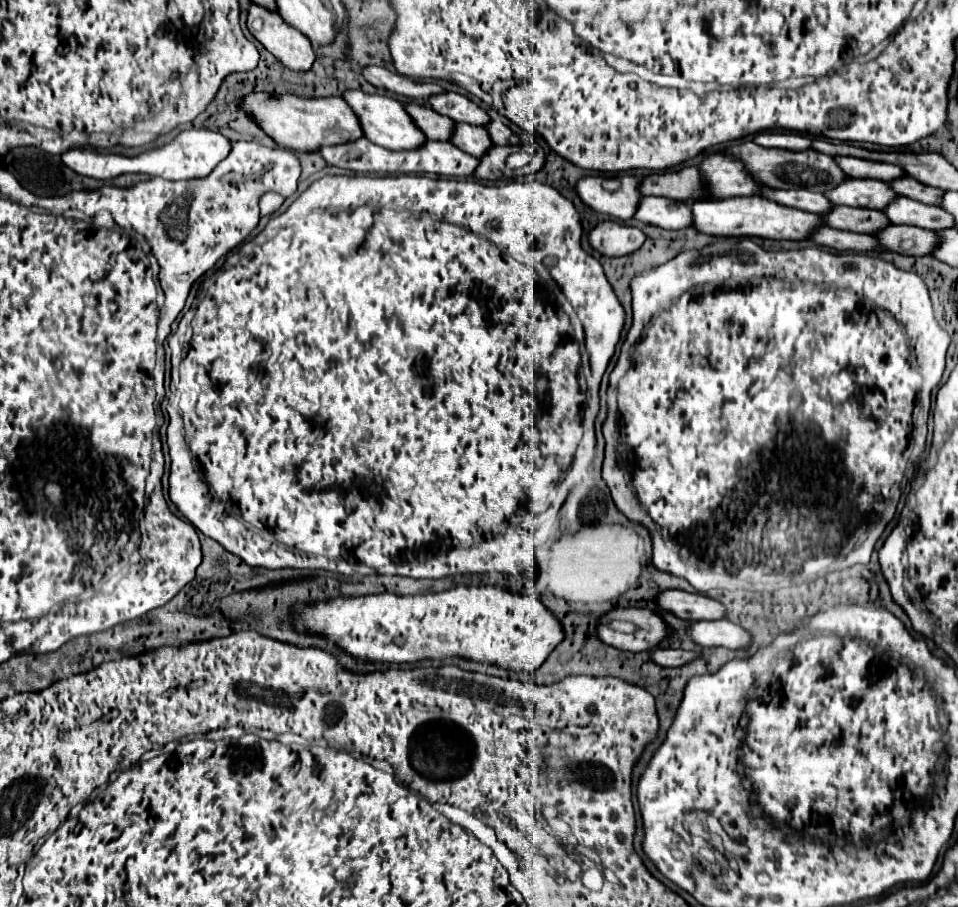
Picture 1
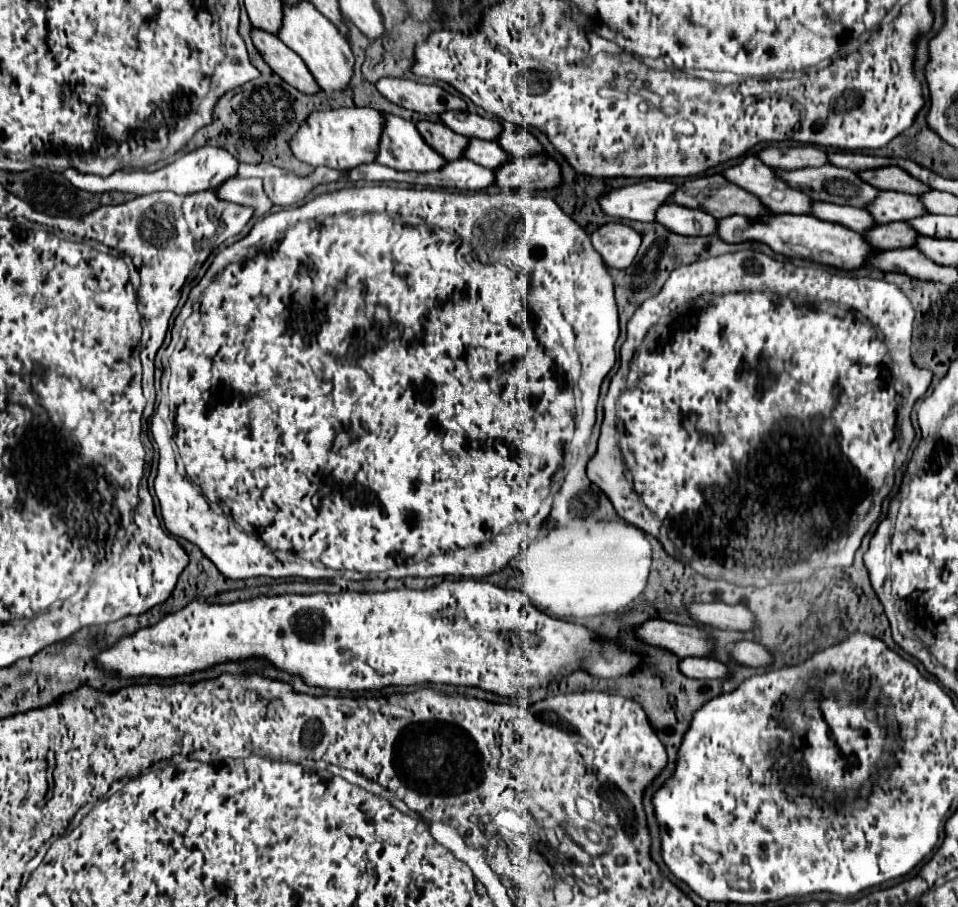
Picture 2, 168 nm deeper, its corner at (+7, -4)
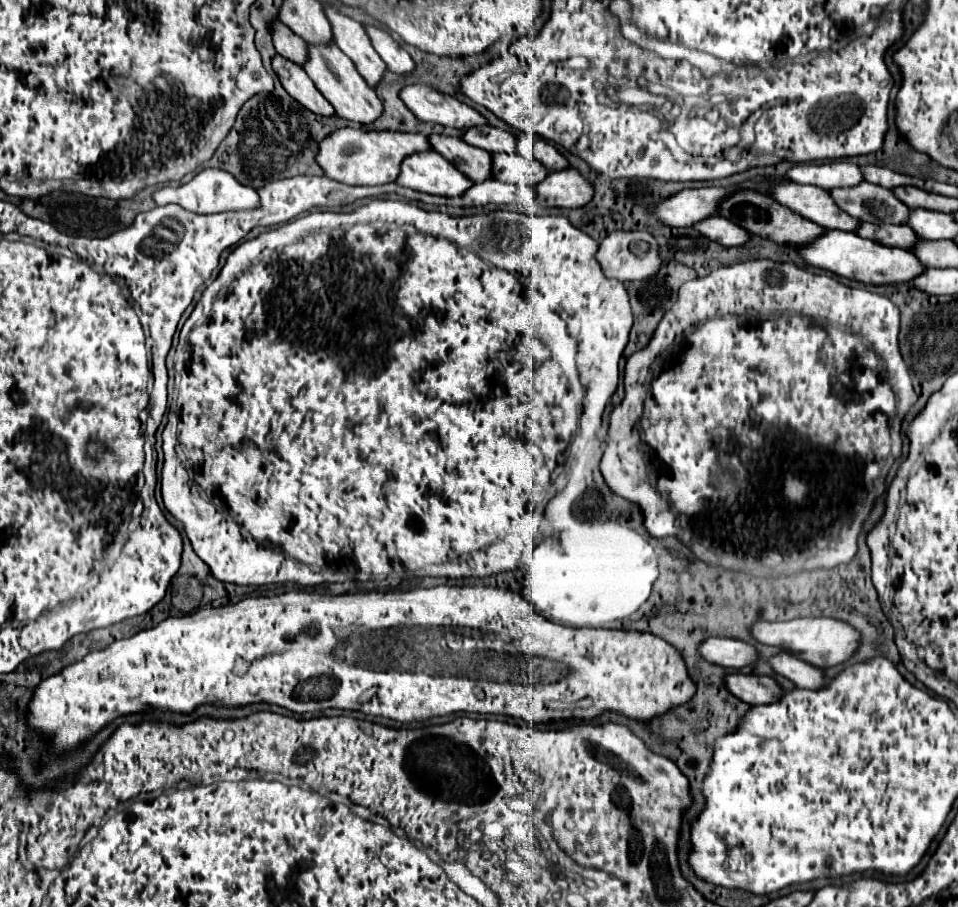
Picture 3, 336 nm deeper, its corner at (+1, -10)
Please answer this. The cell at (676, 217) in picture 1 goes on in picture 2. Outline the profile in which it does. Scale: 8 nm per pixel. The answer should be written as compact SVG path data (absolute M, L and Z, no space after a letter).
M665 203L657 209L657 221L679 235L715 235L717 219L701 209Z

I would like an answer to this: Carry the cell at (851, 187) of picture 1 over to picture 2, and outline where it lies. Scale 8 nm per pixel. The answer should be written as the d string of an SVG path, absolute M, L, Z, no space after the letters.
M881 191L867 211L875 217L879 225L885 225L889 221L911 221L913 217L923 217L927 213L917 195L893 191Z

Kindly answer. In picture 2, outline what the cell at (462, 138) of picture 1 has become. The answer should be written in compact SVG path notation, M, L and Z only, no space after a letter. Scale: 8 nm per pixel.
M471 139L465 149L465 157L487 169L495 169L497 165L509 161L509 153L505 153L497 141L483 139Z

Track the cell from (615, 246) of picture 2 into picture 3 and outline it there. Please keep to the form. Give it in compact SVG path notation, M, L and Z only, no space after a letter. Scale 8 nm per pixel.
M613 231L599 243L597 261L601 263L601 269L607 277L619 279L619 281L637 281L653 275L659 269L659 253L657 243L647 231Z

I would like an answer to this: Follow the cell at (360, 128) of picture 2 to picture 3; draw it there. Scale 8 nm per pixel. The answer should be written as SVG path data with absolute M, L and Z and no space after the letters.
M341 127L327 135L319 143L315 161L321 165L327 177L347 183L347 185L383 185L395 181L399 175L399 163L415 153L431 149L427 137L419 133L401 133L401 131L365 131L353 127Z

